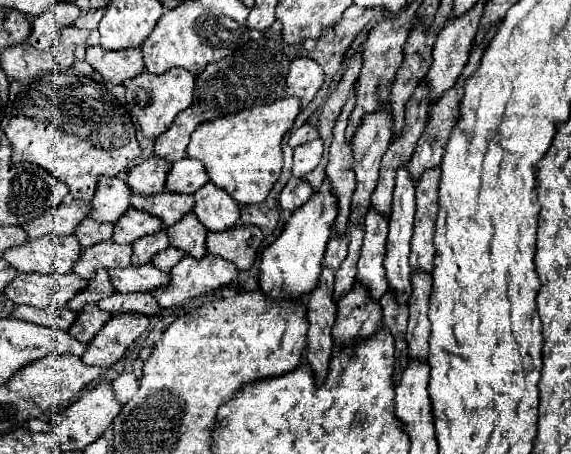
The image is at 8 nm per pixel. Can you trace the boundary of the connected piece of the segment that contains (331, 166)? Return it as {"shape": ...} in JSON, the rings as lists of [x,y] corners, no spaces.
{"shape":[[[350,94],[348,102],[344,104],[338,122],[334,126],[334,140],[330,144],[330,160],[326,166],[328,180],[332,184],[332,190],[338,196],[338,218],[334,224],[334,232],[344,234],[348,230],[348,210],[350,210],[350,198],[356,188],[356,178],[352,172],[352,140],[346,138],[346,126],[348,126],[348,116],[352,112],[352,104],[356,102],[356,96]]]}

